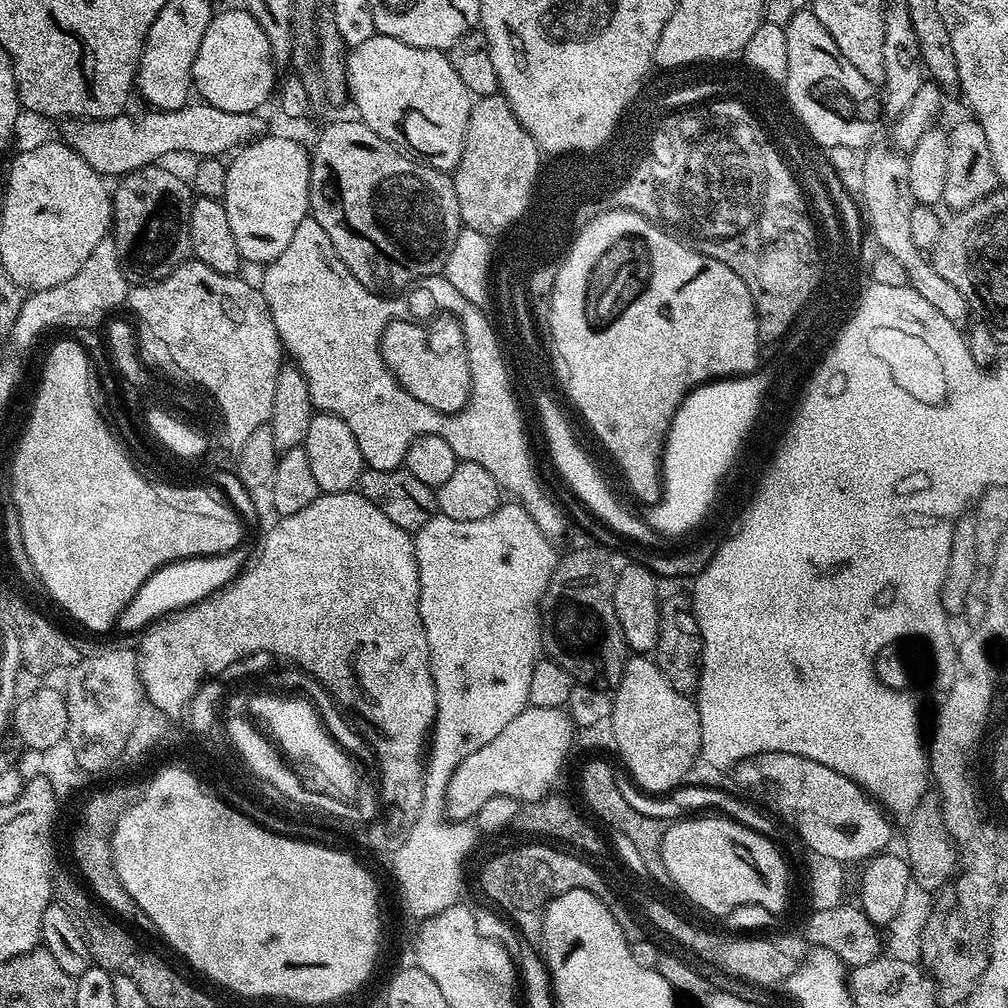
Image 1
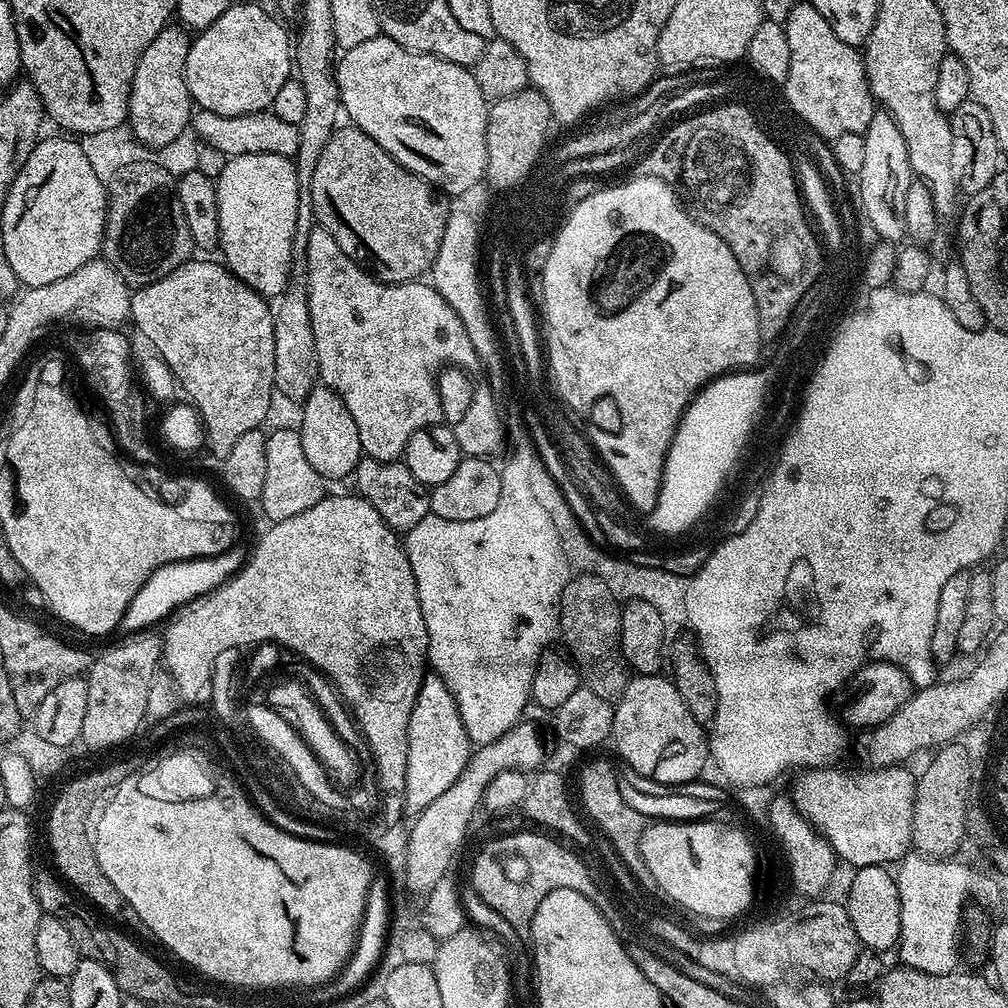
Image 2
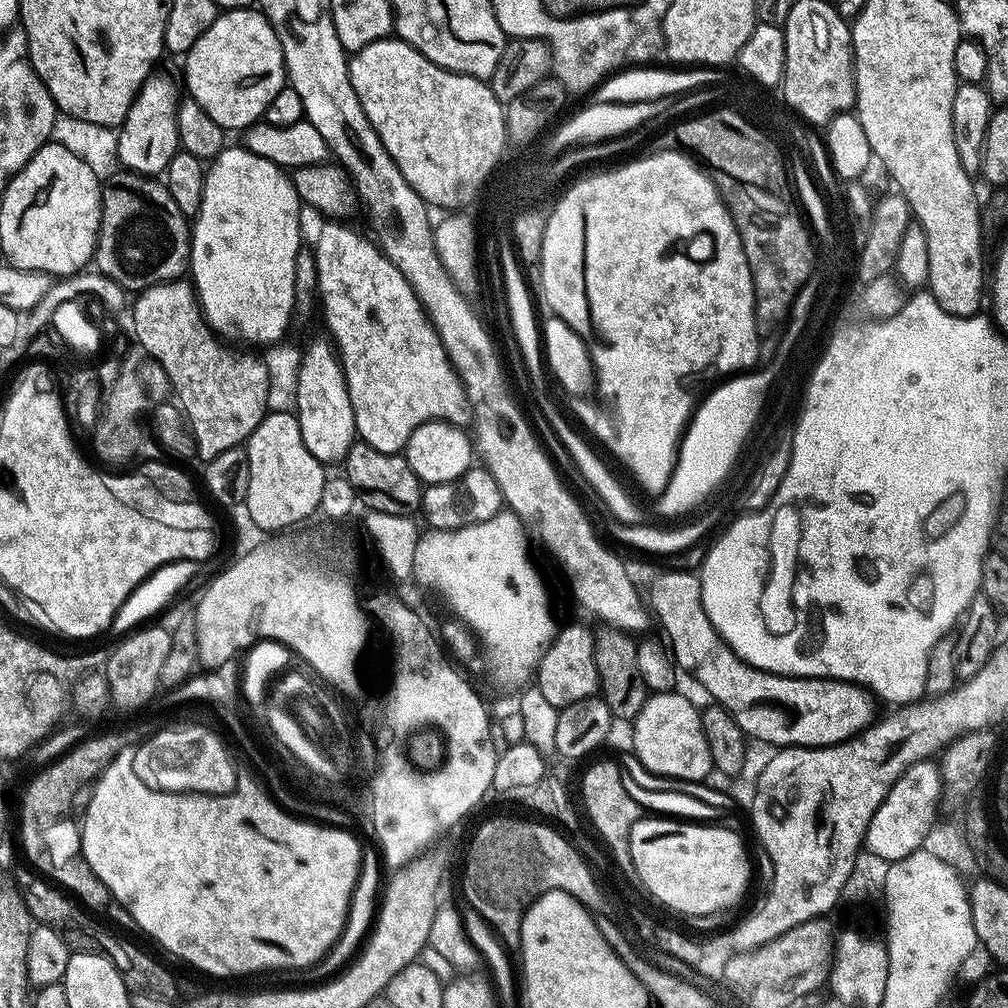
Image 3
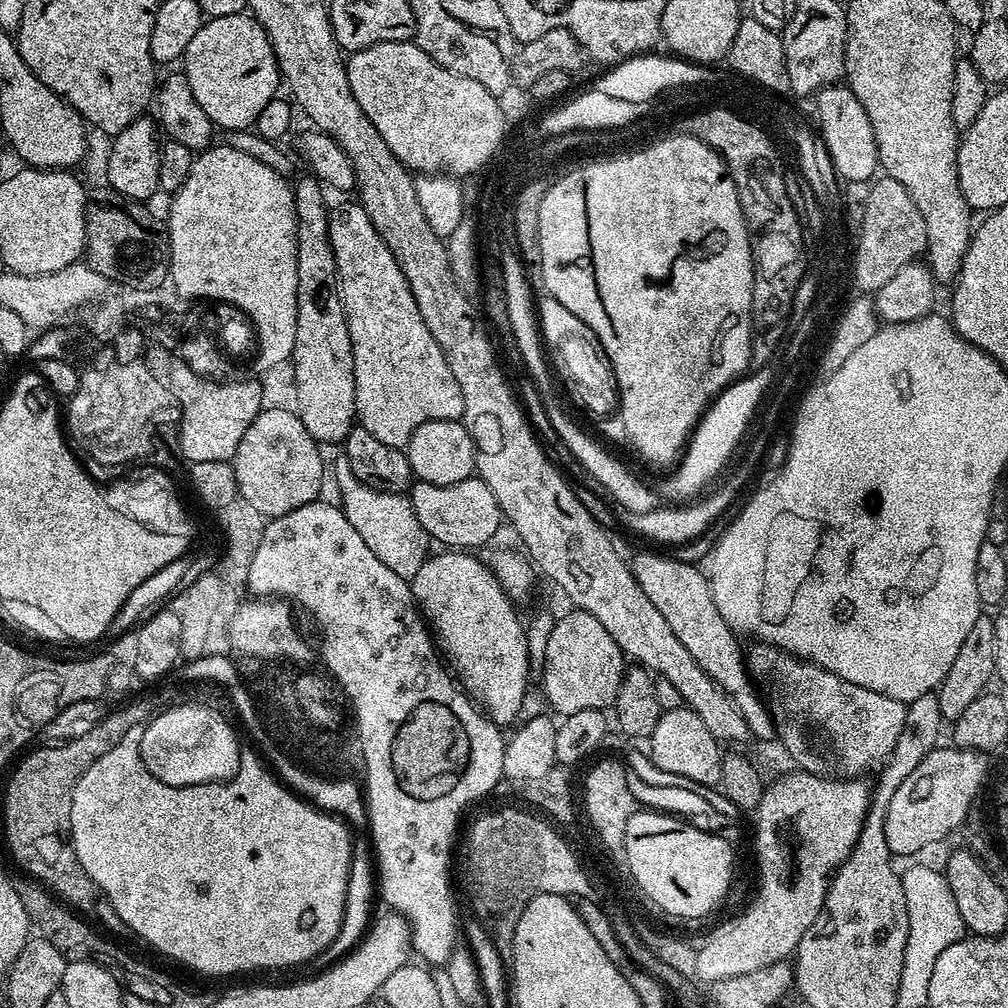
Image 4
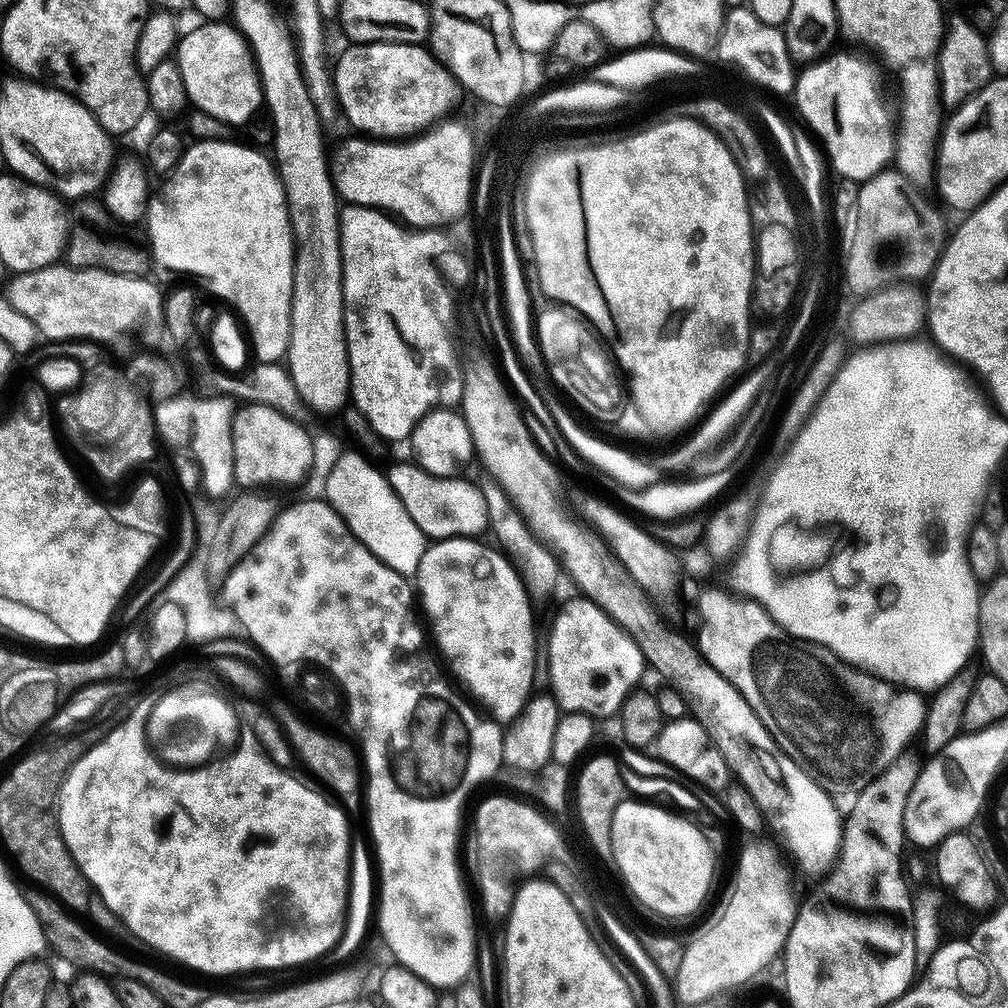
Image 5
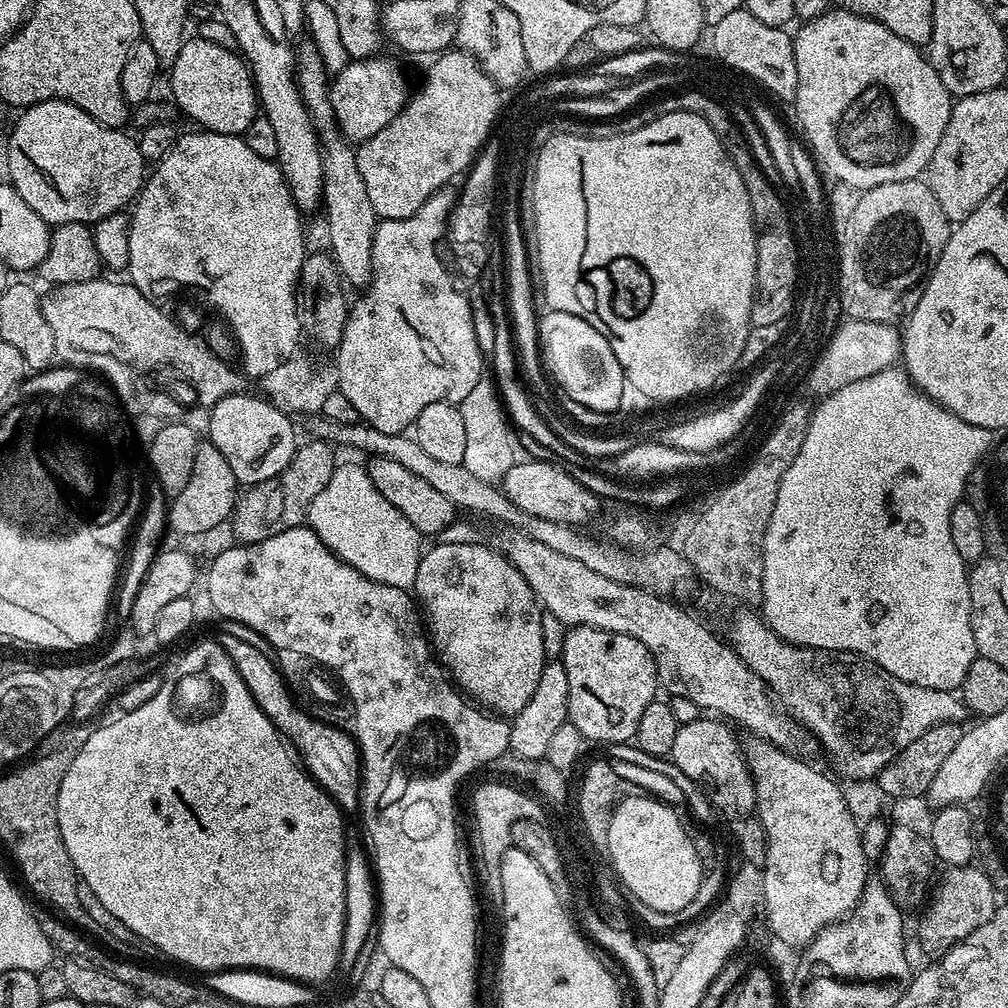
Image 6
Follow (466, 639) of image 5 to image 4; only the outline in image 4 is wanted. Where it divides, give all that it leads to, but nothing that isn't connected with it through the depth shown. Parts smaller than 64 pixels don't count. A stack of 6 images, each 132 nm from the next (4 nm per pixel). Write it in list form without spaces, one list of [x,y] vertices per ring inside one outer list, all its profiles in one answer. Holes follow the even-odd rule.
[[[440,550],[437,556],[436,553],[429,555],[428,559],[422,562],[422,566],[418,566],[418,574],[414,574],[410,582],[412,598],[416,601],[439,651],[446,660],[448,655],[447,663],[454,672],[456,667],[455,675],[470,693],[471,699],[493,724],[515,725],[516,715],[524,704],[524,695],[528,692],[530,682],[525,625],[522,618],[520,622],[520,616],[516,613],[517,605],[512,597],[504,592],[504,587],[496,580],[491,567],[485,561],[483,564],[472,556],[475,555],[468,550]]]

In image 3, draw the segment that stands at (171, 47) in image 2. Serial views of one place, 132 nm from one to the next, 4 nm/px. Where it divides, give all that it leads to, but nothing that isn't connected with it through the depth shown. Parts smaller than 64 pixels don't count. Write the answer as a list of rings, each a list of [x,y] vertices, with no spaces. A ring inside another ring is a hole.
[[[153,74],[144,81],[118,129],[117,158],[127,171],[159,177],[167,169],[170,158],[174,158],[174,154],[181,151],[178,138],[178,110],[181,99],[182,92],[176,89],[175,82],[168,76]]]

